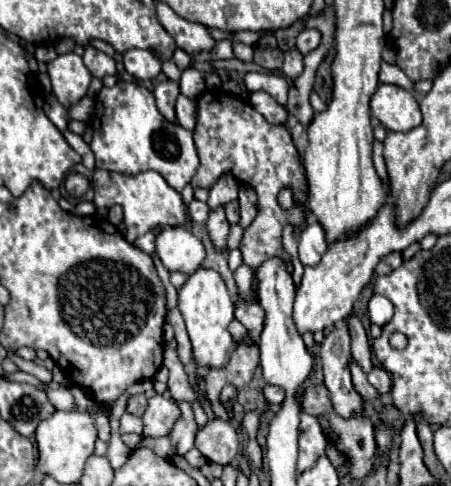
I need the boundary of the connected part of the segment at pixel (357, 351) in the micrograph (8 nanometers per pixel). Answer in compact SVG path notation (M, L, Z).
M352 314L352 318L346 320L346 324L348 324L350 336L352 336L352 358L368 374L368 370L372 370L372 352L370 352L370 344L368 344L364 326L362 326L360 318L354 314Z

